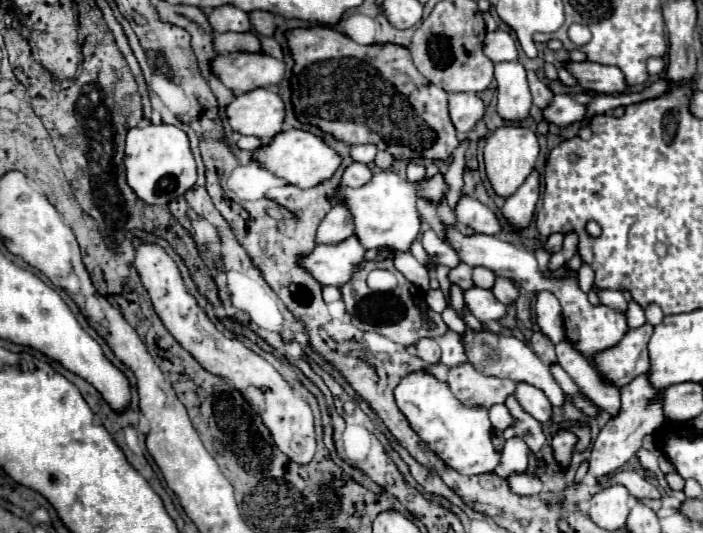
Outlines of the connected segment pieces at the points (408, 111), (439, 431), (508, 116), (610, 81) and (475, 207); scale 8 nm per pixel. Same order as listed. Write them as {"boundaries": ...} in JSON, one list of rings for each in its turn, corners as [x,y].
{"boundaries":[[[[330,26],[288,30],[286,42],[294,60],[290,100],[294,114],[302,124],[312,124],[346,144],[374,144],[378,150],[388,150],[396,160],[444,160],[460,144],[456,138],[456,128],[448,116],[448,92],[434,86],[416,70],[406,46],[362,46]]],[[[412,372],[394,388],[394,398],[410,428],[436,456],[444,460],[446,466],[460,474],[486,474],[492,472],[500,462],[500,456],[494,452],[494,444],[490,440],[492,424],[488,422],[488,410],[466,408],[452,394],[452,390],[448,390],[444,380],[432,378],[424,372]]],[[[500,62],[494,68],[494,78],[498,84],[496,110],[500,118],[508,122],[522,122],[532,106],[524,66],[520,62]]],[[[584,60],[584,62],[566,62],[564,68],[578,80],[578,84],[586,92],[614,94],[626,90],[624,74],[620,74],[616,66],[602,66]]],[[[462,194],[456,208],[454,208],[456,220],[474,232],[480,234],[498,234],[500,232],[500,222],[494,216],[492,210],[488,210],[484,204],[480,204],[476,198]]]]}

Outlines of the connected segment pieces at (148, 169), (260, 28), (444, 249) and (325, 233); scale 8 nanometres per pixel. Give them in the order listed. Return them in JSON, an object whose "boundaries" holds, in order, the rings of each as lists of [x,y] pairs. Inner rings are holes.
{"boundaries":[[[[148,124],[144,128],[132,128],[126,136],[124,166],[128,186],[146,204],[168,206],[174,198],[182,196],[196,182],[196,164],[190,152],[188,136],[176,126]]],[[[252,10],[248,12],[248,18],[250,18],[250,24],[254,26],[254,30],[262,36],[272,36],[274,32],[274,18],[270,12],[264,12],[264,10]]],[[[428,230],[422,234],[422,246],[426,250],[426,254],[430,256],[430,264],[426,264],[428,272],[436,270],[438,266],[456,266],[460,260],[456,258],[456,252],[452,248],[448,248],[438,236],[434,230]]],[[[338,202],[332,210],[324,216],[316,232],[316,244],[340,244],[352,236],[352,218],[348,208]]]]}

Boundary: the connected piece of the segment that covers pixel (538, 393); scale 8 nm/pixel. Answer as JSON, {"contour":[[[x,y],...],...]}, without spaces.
{"contour":[[[518,382],[516,390],[514,390],[516,400],[520,402],[522,410],[528,412],[532,418],[536,418],[538,422],[546,422],[552,416],[552,404],[548,402],[546,394],[542,390],[538,390],[532,384],[526,382]]]}

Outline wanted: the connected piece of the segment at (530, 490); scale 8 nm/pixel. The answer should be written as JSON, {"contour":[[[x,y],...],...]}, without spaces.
{"contour":[[[510,474],[506,478],[510,492],[518,494],[518,496],[530,496],[530,494],[538,494],[542,490],[542,482],[536,476],[530,474]]]}

